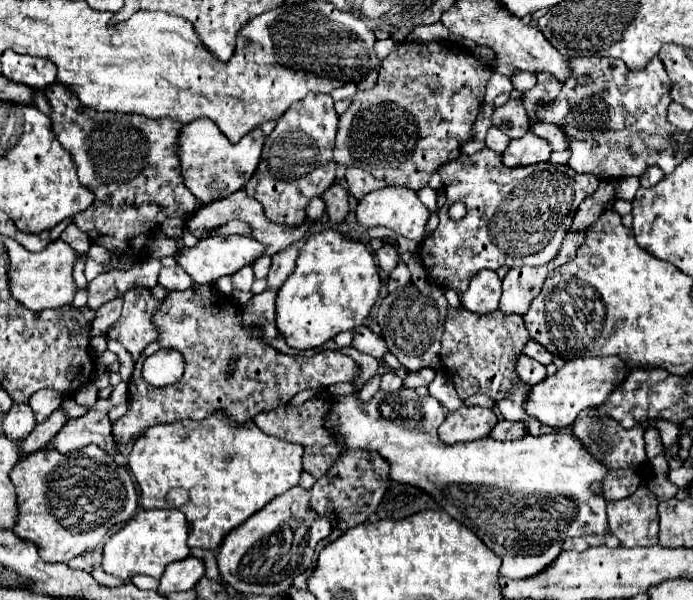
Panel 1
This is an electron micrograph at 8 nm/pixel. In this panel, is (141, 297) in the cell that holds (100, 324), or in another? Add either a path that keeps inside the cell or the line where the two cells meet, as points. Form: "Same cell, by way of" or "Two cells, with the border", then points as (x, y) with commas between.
Two cells, with the border (107, 335), (107, 331), (118, 321), (118, 318), (120, 318), (121, 316), (123, 306), (122, 296)

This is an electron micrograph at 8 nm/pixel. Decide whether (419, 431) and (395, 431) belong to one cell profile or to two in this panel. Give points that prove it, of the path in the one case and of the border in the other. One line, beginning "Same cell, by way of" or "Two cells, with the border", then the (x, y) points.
Same cell, by way of (407, 436)

